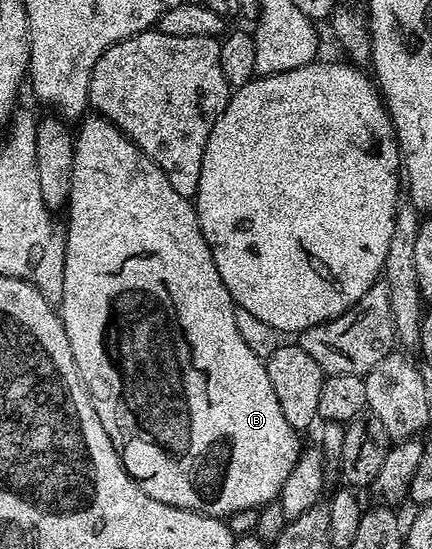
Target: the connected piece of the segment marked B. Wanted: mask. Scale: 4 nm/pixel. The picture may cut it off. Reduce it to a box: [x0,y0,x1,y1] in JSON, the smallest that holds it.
[60,116,304,520]

